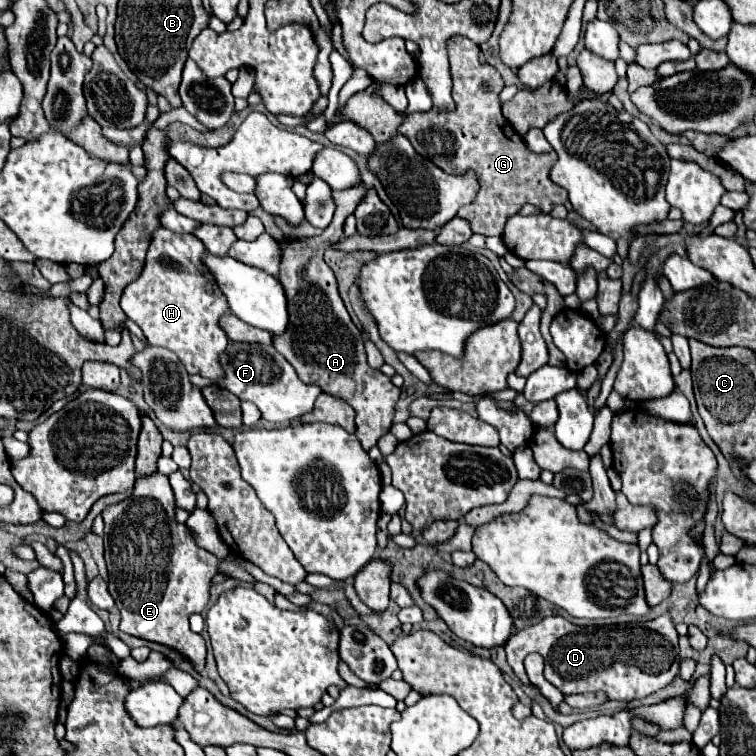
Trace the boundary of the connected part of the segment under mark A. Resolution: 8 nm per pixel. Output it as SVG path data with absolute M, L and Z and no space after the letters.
M364 183L350 189L332 191L336 211L330 227L324 229L320 237L300 239L302 253L284 253L278 281L282 281L284 293L288 297L290 323L286 333L282 333L280 337L272 335L272 345L286 357L286 361L296 369L298 377L304 383L320 385L324 393L336 399L344 399L356 411L355 435L360 439L362 449L370 451L378 443L378 439L390 431L400 389L392 385L390 377L382 375L366 363L362 333L348 317L348 311L338 295L336 277L322 259L324 249L330 245L330 241L340 241L344 221L348 215L354 213L356 205L364 199L364 193Z

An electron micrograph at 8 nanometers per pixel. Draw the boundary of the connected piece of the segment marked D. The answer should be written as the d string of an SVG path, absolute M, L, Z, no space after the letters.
M670 613L642 623L620 623L606 627L578 627L564 617L544 617L540 623L520 629L506 641L508 665L524 683L524 657L528 653L540 653L544 657L546 679L564 695L604 691L610 699L642 699L662 687L666 687L680 667L678 657L678 633Z

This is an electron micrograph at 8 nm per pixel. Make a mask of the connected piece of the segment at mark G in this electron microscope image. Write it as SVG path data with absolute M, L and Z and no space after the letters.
M452 37L448 41L448 57L454 79L452 97L456 107L452 111L430 109L426 113L412 113L404 117L400 133L410 139L410 143L422 157L444 169L444 173L476 173L480 189L474 201L462 207L458 215L470 221L474 233L490 237L500 235L506 217L518 213L526 203L538 207L546 215L552 211L554 205L566 203L568 193L562 187L554 185L548 177L550 167L556 161L556 153L532 153L526 147L524 139L512 129L512 125L510 137L506 135L504 127L508 125L508 121L500 111L498 97L498 93L504 89L504 81L494 67L480 61L480 47L464 37Z

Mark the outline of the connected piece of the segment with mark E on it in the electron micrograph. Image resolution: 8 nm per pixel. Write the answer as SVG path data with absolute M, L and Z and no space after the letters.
M166 475L138 477L130 499L108 507L104 519L104 557L110 573L108 591L122 615L120 631L166 645L202 673L206 643L188 627L192 613L202 613L210 599L210 579L218 559L200 549L188 527L174 519L174 493Z

